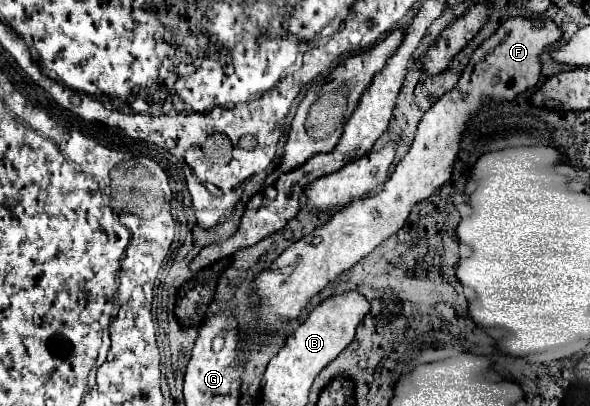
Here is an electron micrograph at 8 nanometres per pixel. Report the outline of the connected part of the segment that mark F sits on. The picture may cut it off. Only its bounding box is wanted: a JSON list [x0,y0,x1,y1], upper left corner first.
[252,16,562,334]

